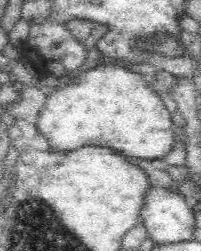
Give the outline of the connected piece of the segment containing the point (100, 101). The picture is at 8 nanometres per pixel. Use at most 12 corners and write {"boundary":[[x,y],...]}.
{"boundary":[[112,61],[51,93],[33,122],[58,153],[164,157],[171,113]]}

